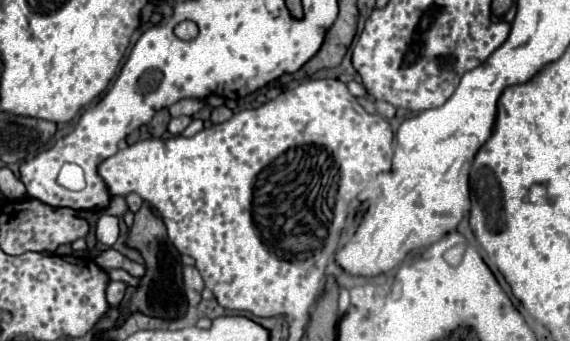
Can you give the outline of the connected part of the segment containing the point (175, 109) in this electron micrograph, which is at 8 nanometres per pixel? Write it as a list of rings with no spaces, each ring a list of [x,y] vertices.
[[[180,99],[178,103],[170,105],[170,115],[180,117],[180,115],[196,115],[202,107],[206,105],[206,99]]]

